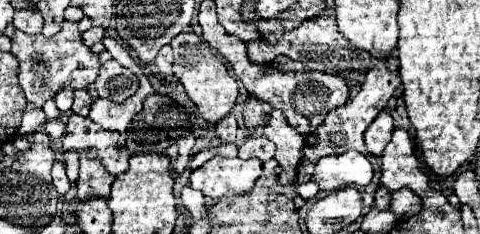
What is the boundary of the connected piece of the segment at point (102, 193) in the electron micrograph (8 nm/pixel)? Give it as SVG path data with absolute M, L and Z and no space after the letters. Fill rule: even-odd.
M89 152L87 156L81 156L79 164L81 172L77 180L77 200L79 202L91 202L95 198L109 200L113 176L107 174L107 170L101 166L97 154Z

